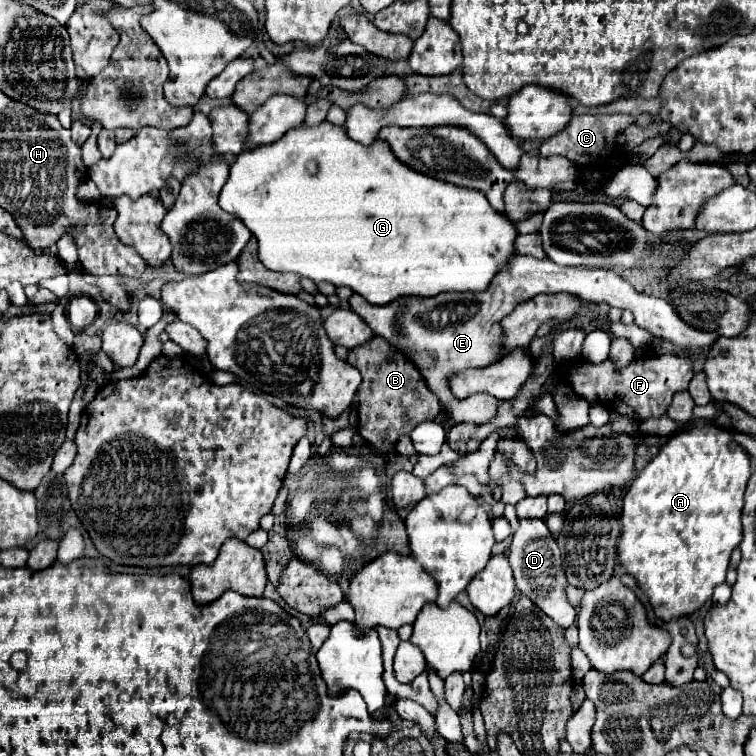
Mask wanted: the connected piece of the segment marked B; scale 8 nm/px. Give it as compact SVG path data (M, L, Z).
M374 335L364 345L350 349L346 361L362 373L362 383L358 387L356 411L358 411L358 431L376 449L388 451L388 461L394 463L400 455L394 451L402 435L410 435L416 425L435 420L441 412L436 395L429 389L418 367L398 349L394 349L384 337Z

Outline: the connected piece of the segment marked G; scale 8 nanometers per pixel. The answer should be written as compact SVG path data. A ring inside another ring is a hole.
M328 121L308 127L308 125L300 125L292 131L288 131L282 139L274 141L274 145L266 145L266 147L258 147L254 151L242 151L238 155L238 159L234 161L234 165L230 167L230 177L226 181L226 185L222 187L220 193L220 207L232 215L236 215L256 237L258 241L258 259L262 261L262 265L270 271L290 271L290 273L298 273L302 277L312 279L314 283L318 281L328 281L332 285L346 285L350 287L354 293L362 295L364 299L368 299L374 305L388 305L390 301L398 299L398 297L434 297L442 291L484 291L490 281L494 279L494 275L502 269L506 269L510 257L516 255L514 249L514 241L518 237L518 231L514 229L514 223L504 217L502 213L494 211L488 201L486 195L482 191L474 191L474 189L462 189L456 185L450 185L446 181L438 181L432 177L426 177L422 173L416 173L414 169L410 169L408 165L402 165L390 147L386 147L386 141L376 139L370 147L352 141L346 135L344 127L336 127L330 125ZM310 159L318 161L318 173L310 175L306 165Z

